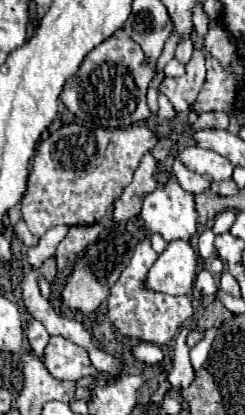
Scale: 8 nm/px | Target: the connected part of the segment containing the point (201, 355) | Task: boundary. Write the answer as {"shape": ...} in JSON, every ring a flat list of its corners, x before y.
{"shape":[[213,327,213,329,207,329,205,337,203,337,203,339,201,339,193,349,191,349,191,365,193,365,195,371,201,369,203,363,207,361,207,355,209,355,209,349,211,349,211,341,213,341,215,333,217,333,215,327]]}

